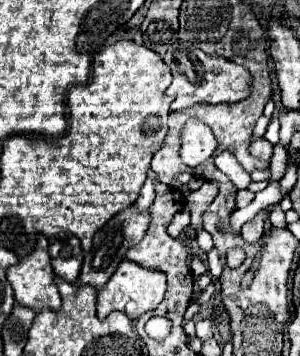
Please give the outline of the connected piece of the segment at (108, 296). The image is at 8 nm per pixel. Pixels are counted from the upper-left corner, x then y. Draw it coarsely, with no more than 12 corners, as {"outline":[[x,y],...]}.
{"outline":[[122,261],[98,291],[98,319],[138,319],[166,293],[166,275]]}

